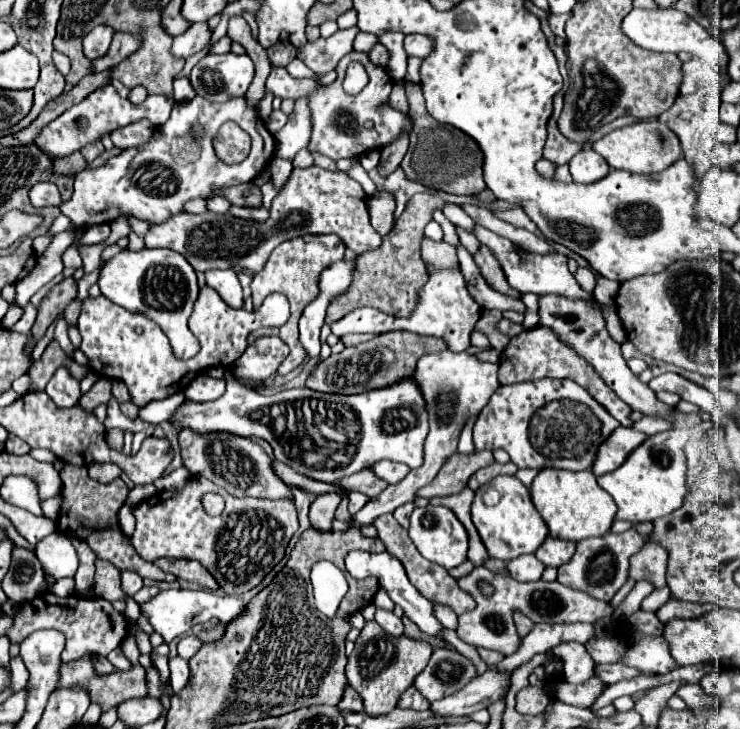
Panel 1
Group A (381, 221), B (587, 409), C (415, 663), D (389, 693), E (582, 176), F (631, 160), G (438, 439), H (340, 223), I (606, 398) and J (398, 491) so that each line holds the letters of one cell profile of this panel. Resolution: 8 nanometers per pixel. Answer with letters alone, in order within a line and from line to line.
A
B
C D
E
F
G J
H
I

